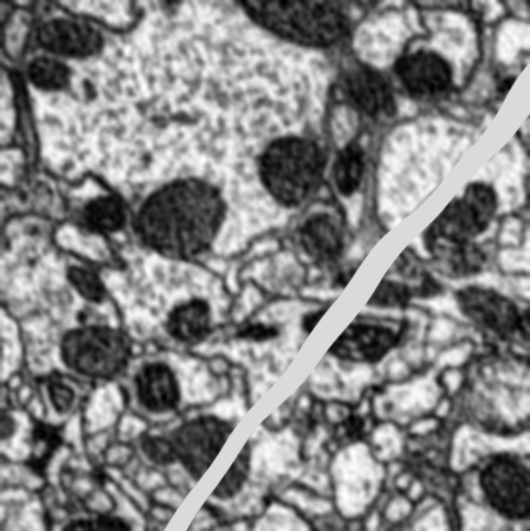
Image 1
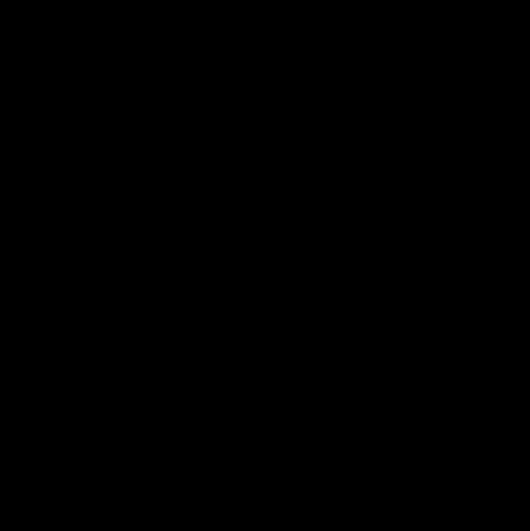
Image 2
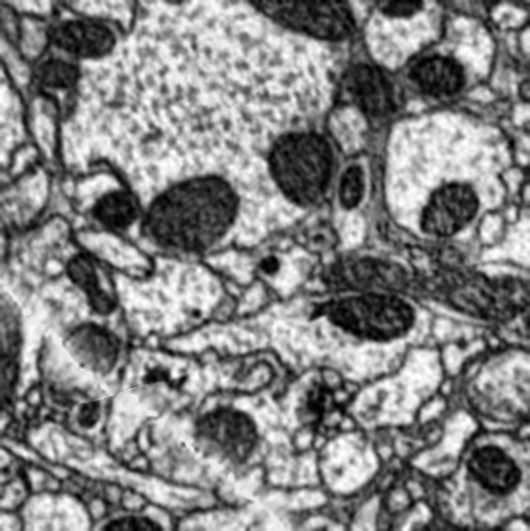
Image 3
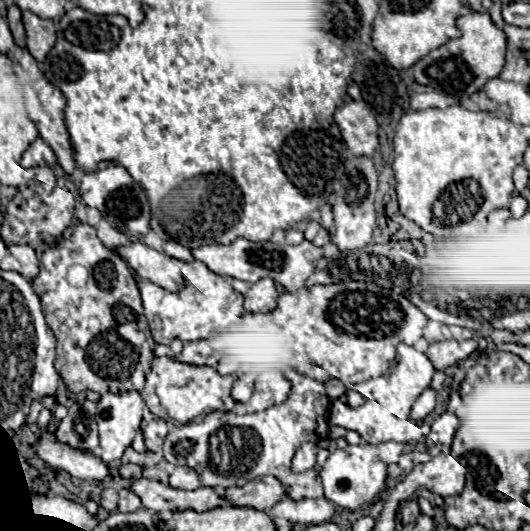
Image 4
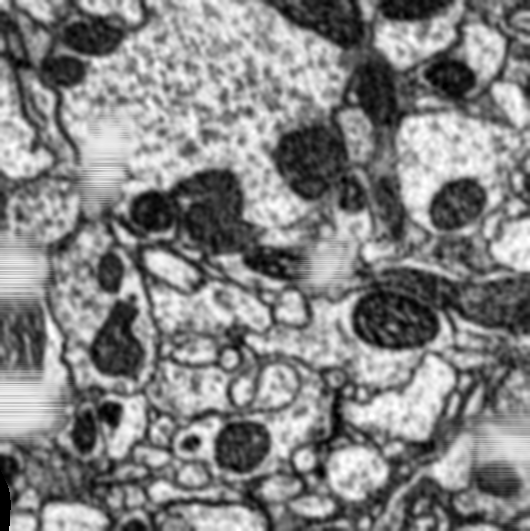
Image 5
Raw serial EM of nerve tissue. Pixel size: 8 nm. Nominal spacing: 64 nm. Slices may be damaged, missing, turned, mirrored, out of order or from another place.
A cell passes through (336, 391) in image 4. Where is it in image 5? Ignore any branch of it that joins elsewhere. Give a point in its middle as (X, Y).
(335, 378)

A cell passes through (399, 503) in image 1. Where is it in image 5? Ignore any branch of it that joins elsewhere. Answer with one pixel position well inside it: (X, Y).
(422, 506)

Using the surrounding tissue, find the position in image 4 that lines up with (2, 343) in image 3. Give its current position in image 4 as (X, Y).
(15, 342)

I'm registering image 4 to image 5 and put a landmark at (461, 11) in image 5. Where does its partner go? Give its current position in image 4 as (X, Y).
(466, 8)

